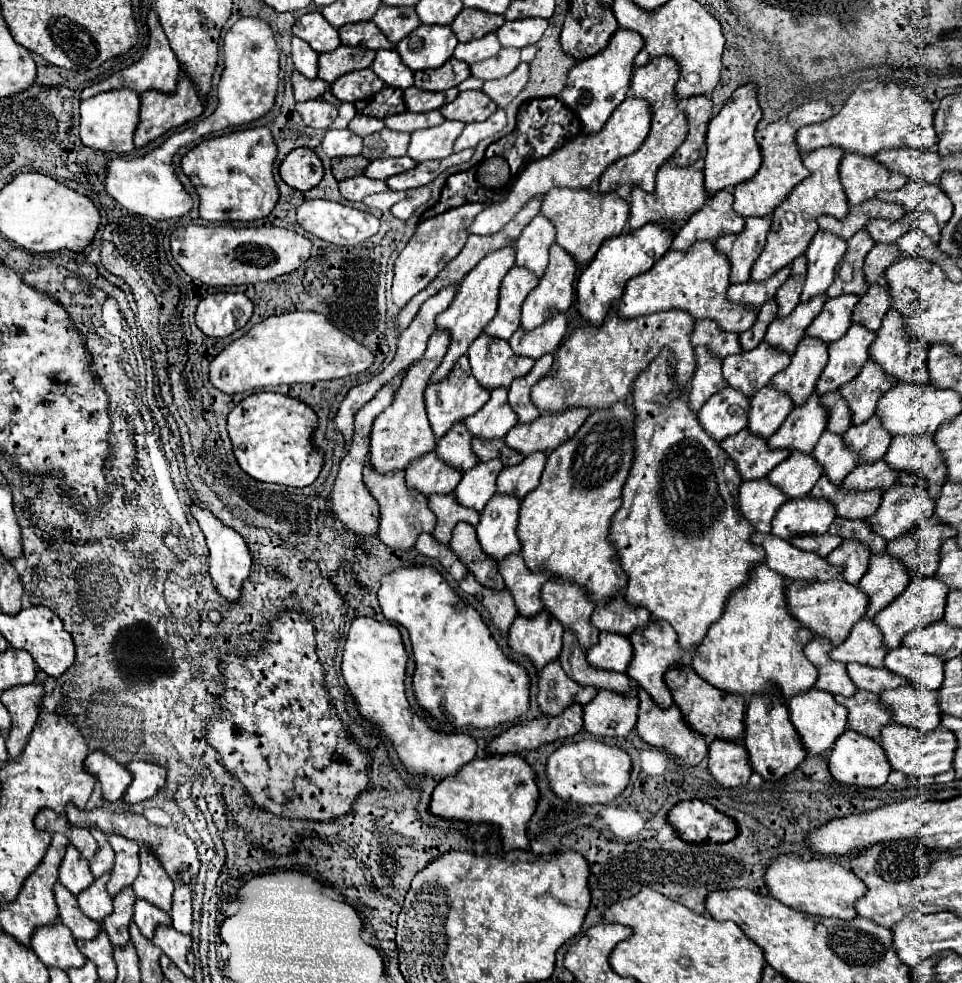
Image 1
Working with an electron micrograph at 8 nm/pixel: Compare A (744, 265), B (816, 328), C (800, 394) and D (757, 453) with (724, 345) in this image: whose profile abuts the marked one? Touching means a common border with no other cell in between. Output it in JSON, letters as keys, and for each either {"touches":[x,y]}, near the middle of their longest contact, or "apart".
{"A":"apart","B":"apart","C":"apart","D":"apart"}

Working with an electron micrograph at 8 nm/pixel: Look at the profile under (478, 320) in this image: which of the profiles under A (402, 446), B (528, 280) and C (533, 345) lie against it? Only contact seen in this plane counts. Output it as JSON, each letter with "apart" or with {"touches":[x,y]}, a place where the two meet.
{"A":{"touches":[444,353]},"B":{"touches":[498,297]},"C":"apart"}

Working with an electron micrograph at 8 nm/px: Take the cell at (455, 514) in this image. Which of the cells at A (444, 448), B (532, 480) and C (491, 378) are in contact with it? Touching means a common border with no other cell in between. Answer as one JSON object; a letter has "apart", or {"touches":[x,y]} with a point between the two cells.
{"A":"apart","B":"apart","C":"apart"}

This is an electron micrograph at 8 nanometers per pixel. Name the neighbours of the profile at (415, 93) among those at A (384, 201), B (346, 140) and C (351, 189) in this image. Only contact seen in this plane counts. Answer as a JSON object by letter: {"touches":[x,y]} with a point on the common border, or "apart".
{"A":"apart","B":"apart","C":"apart"}

